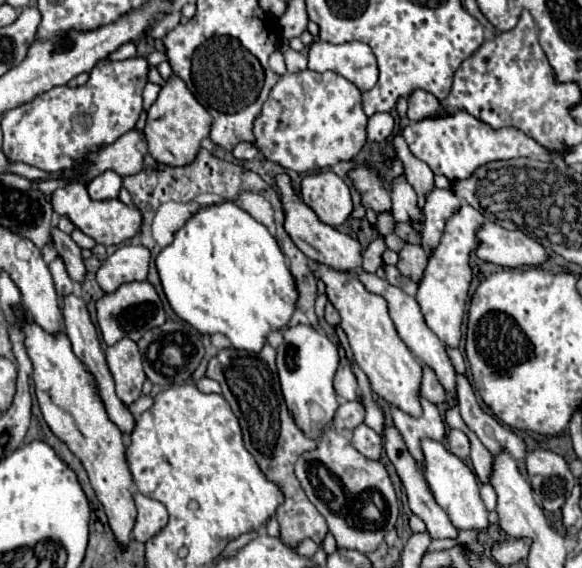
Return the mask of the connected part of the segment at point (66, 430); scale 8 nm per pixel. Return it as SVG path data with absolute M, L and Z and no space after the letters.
M25 324L23 330L27 336L25 340L27 354L33 362L35 394L43 418L51 428L51 432L59 436L77 458L81 458L89 474L91 486L105 508L115 540L121 550L127 550L127 544L133 538L137 510L133 502L135 484L125 458L125 438L119 432L119 428L109 420L103 402L97 396L93 376L73 354L69 338L63 332L59 336L51 336L37 324Z

